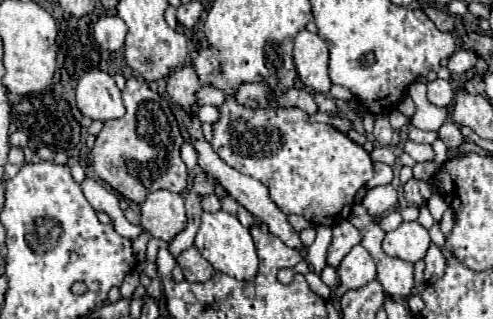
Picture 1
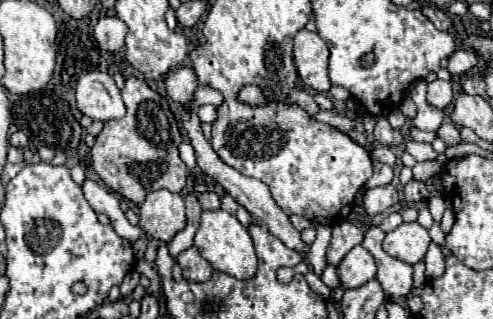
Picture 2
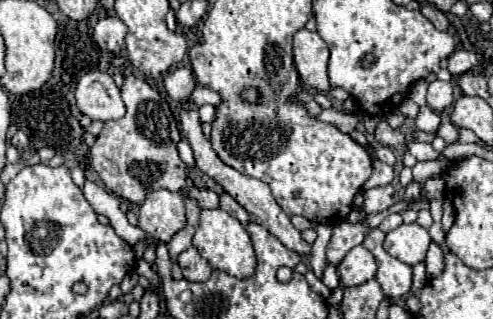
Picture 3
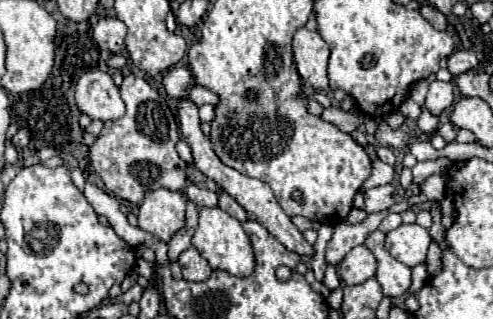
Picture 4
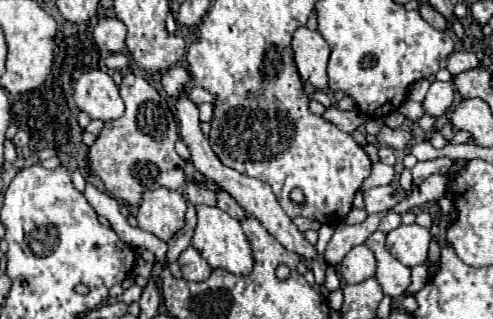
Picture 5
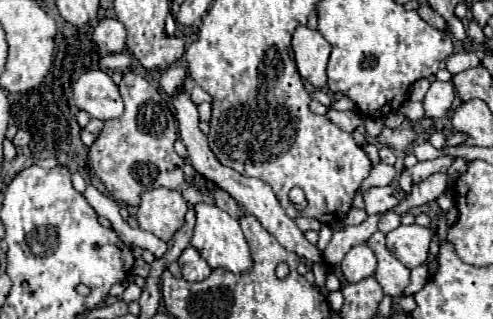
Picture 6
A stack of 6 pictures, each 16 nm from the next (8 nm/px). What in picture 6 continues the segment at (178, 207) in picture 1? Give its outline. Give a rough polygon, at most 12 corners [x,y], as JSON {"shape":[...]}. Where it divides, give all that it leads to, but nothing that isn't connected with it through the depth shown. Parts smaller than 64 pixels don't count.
{"shape":[[178,190],[144,192],[136,220],[168,242],[188,204]]}

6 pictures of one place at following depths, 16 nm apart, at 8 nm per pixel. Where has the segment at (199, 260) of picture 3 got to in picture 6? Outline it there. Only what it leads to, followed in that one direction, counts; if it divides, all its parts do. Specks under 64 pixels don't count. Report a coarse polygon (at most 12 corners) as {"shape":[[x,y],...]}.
{"shape":[[188,246],[178,264],[188,282],[206,280],[212,272],[196,248]]}

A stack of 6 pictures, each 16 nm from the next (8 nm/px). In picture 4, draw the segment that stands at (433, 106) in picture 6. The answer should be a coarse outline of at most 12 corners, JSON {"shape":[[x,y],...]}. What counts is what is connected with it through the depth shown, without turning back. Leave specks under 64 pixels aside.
{"shape":[[434,80],[428,88],[426,108],[442,114],[454,102],[452,82]]}

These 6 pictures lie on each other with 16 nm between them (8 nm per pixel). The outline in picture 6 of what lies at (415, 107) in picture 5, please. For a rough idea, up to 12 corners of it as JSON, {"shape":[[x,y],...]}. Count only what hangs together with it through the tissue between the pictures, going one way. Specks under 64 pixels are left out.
{"shape":[[406,100],[400,112],[418,122],[424,116],[420,102]]}

